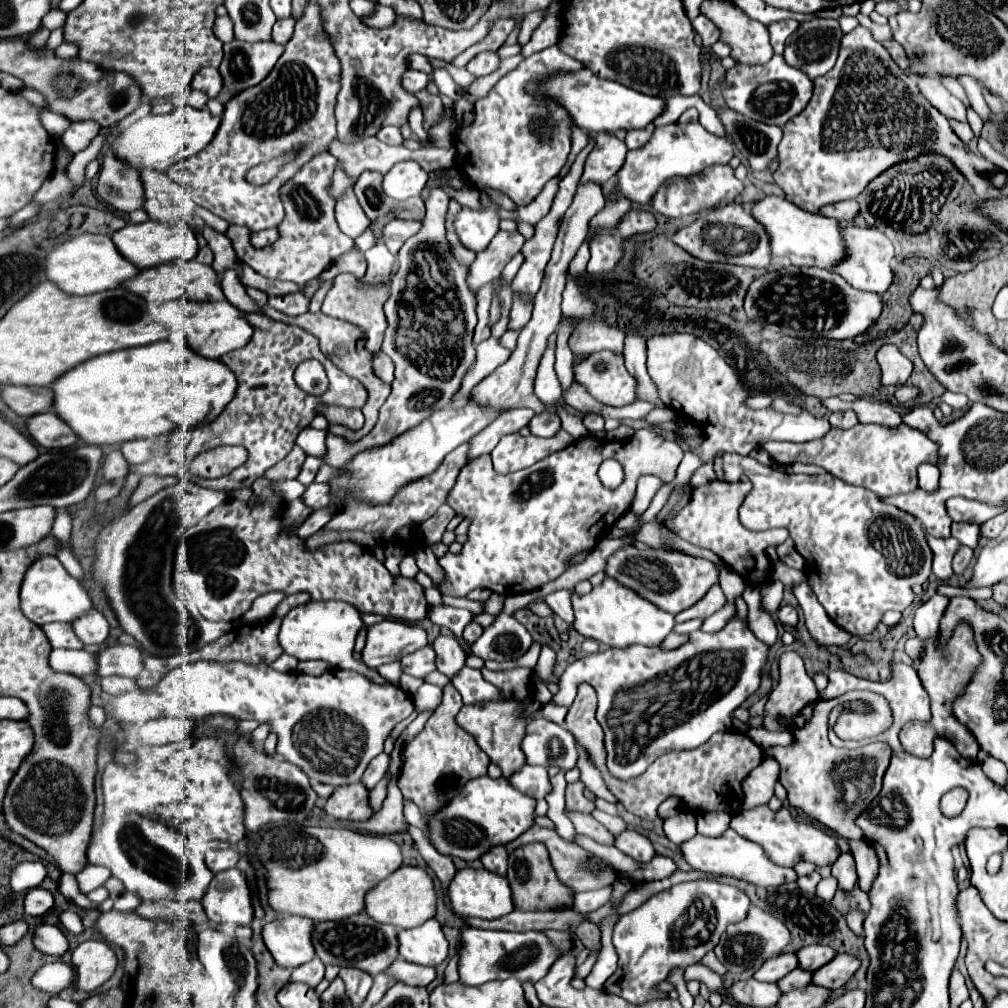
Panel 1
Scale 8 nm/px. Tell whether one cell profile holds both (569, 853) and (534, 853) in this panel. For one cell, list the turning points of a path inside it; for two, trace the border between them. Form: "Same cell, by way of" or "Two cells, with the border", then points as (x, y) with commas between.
Two cells, with the border (508, 853), (525, 844), (545, 843), (550, 852), (550, 857), (553, 859), (557, 876), (576, 893)

